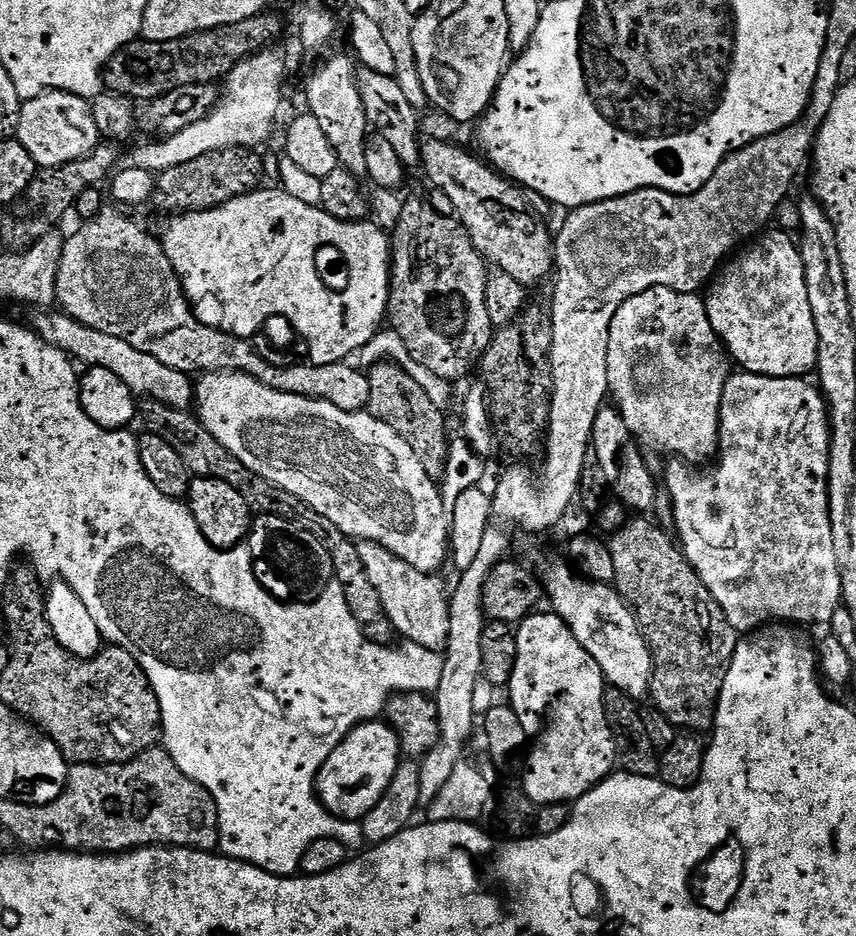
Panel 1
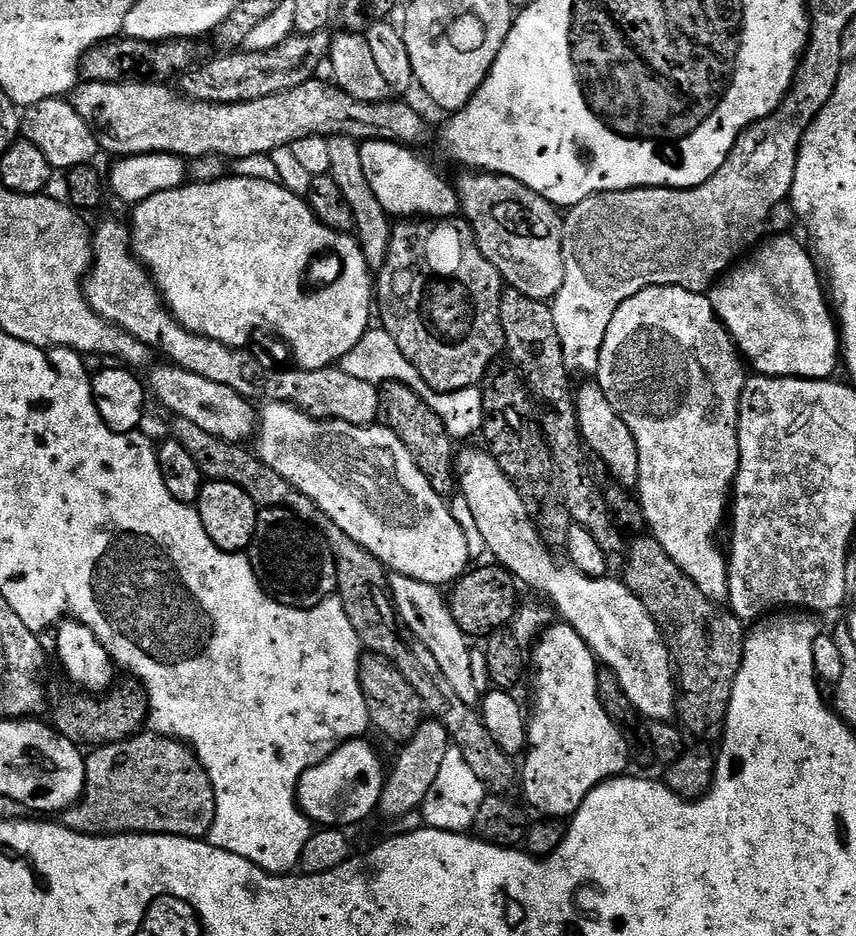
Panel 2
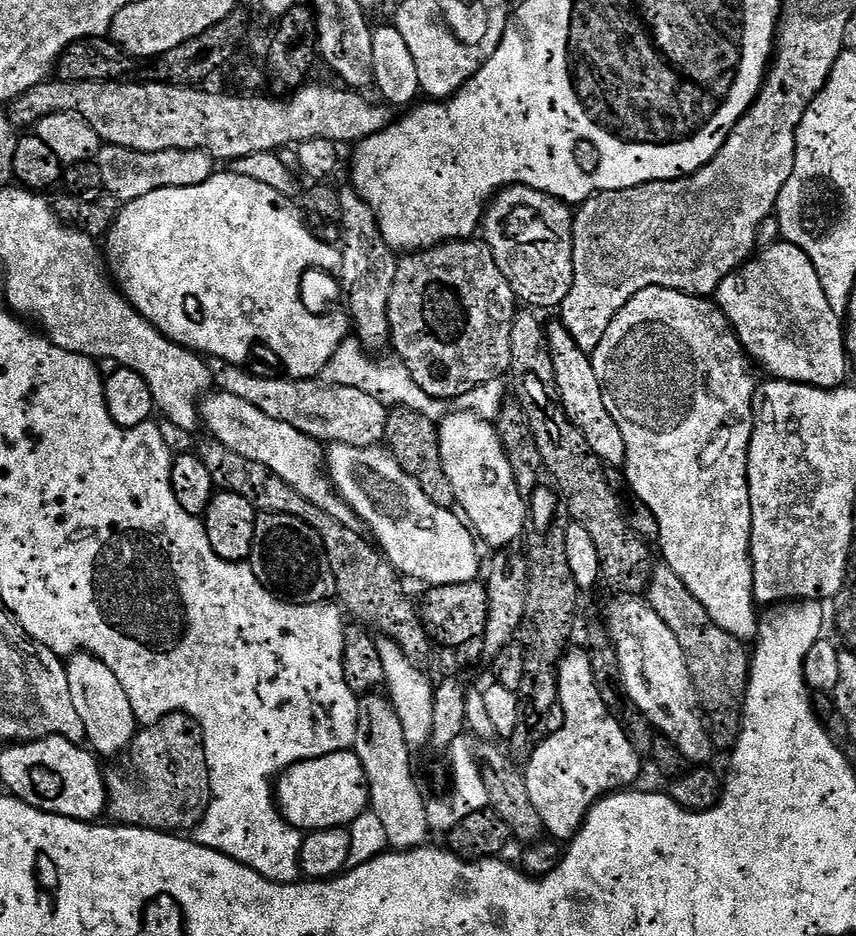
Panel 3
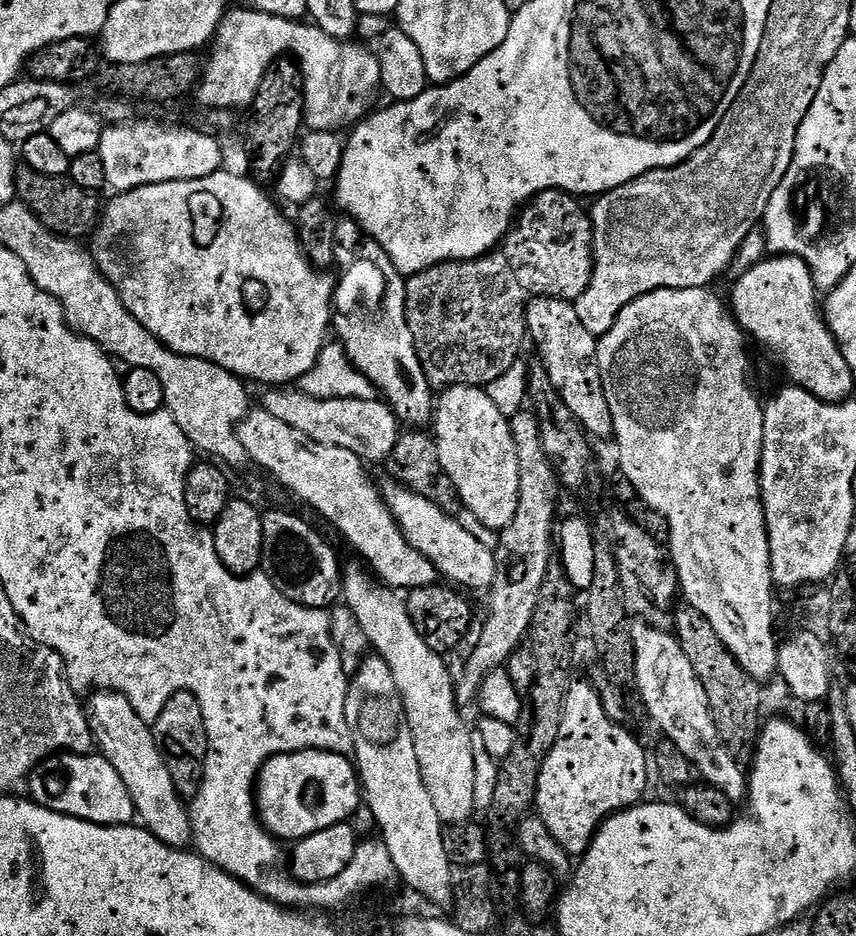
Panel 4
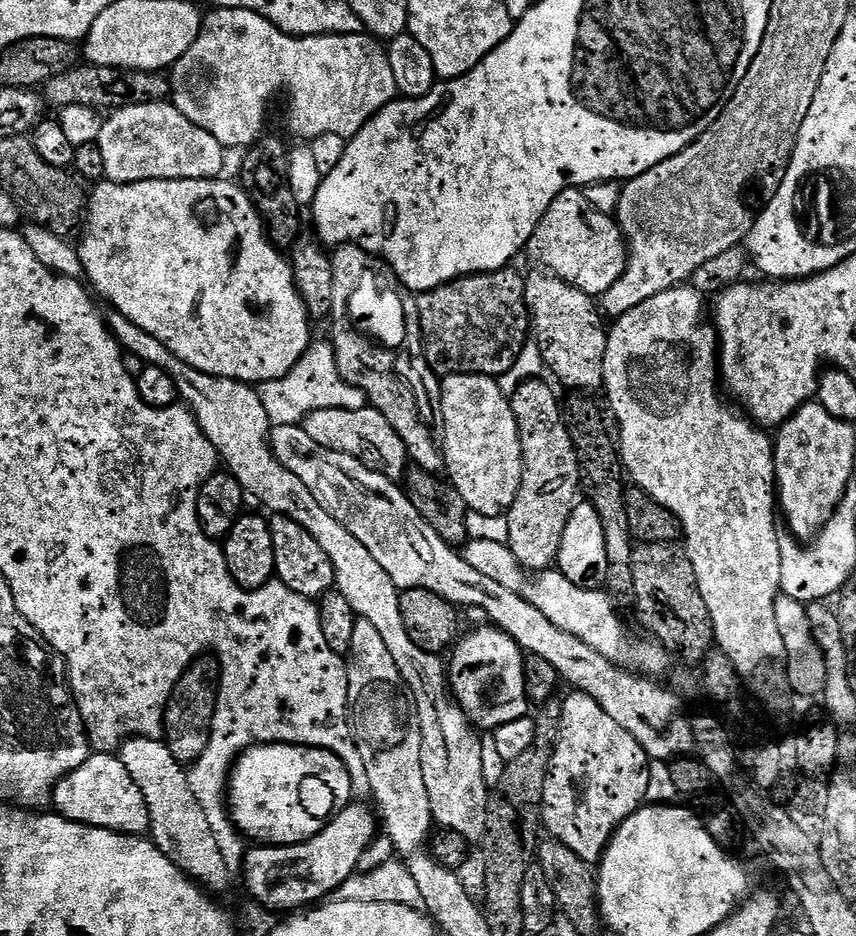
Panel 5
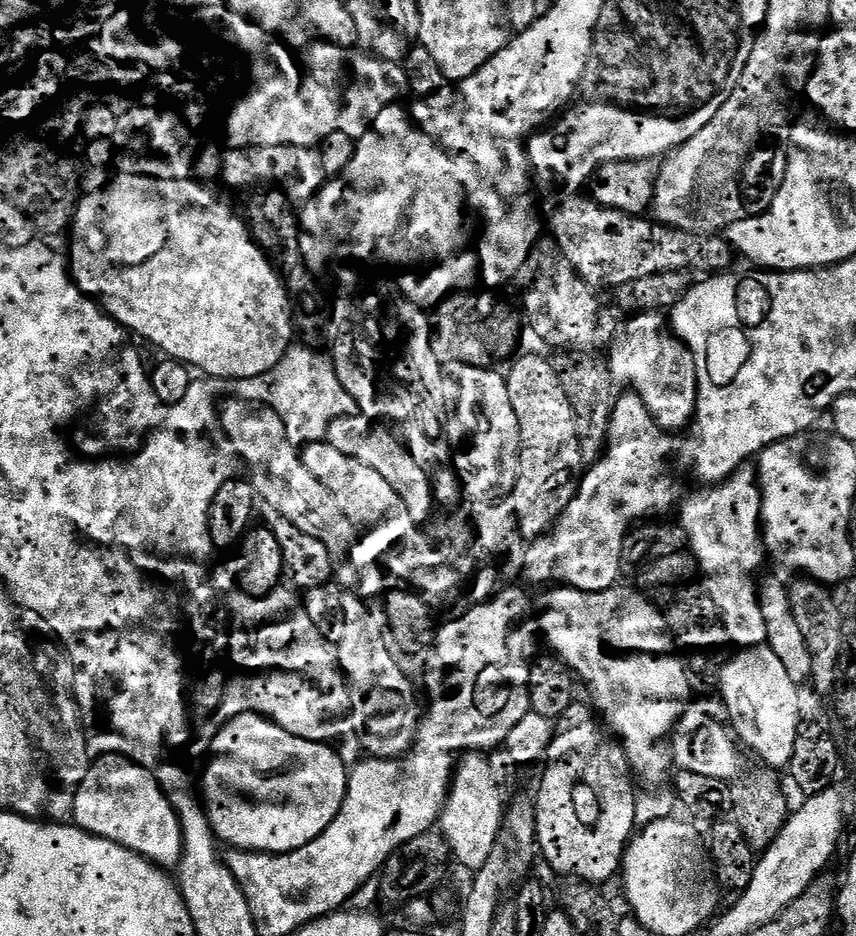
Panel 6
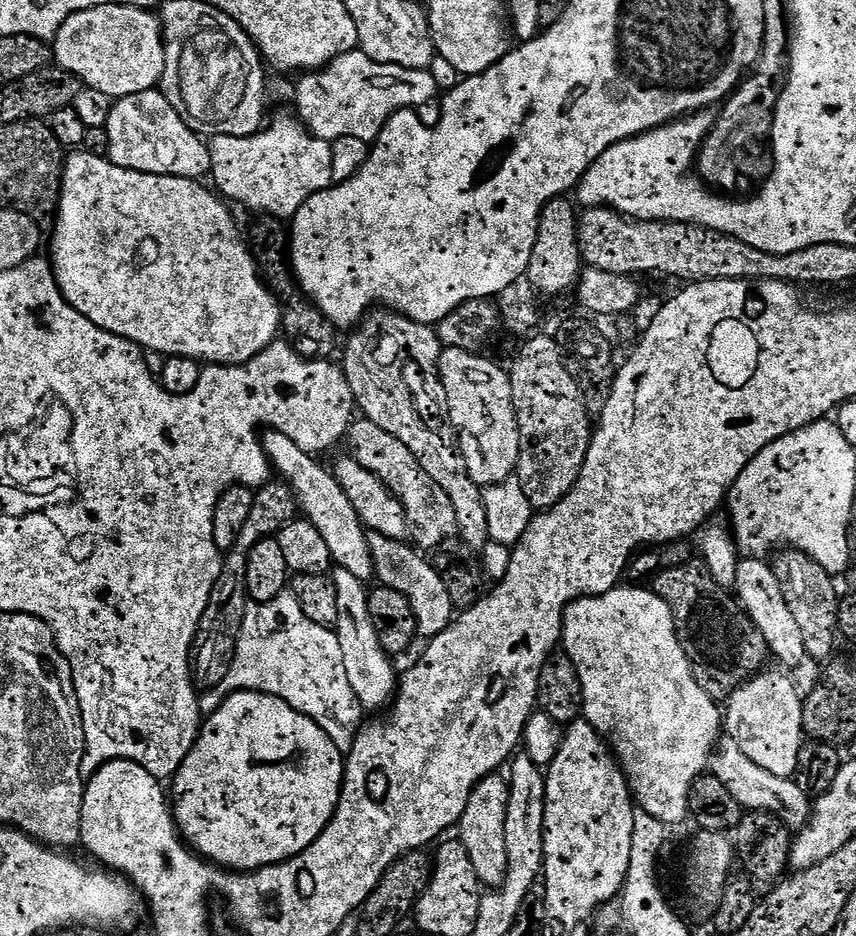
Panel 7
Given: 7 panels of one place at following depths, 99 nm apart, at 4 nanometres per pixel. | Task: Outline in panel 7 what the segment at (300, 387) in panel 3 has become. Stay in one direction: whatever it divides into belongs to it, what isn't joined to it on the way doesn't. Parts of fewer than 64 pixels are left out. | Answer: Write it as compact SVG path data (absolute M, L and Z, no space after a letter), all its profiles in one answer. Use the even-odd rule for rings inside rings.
M363 418L353 419L348 428L346 445L351 459L357 460L370 474L374 474L398 498L404 507L408 519L410 540L417 549L436 548L443 540L456 540L458 536L458 518L454 518L454 506L450 506L450 498L446 498L446 490L422 470L418 458L394 438L394 434L386 434L382 426L374 426L374 422Z

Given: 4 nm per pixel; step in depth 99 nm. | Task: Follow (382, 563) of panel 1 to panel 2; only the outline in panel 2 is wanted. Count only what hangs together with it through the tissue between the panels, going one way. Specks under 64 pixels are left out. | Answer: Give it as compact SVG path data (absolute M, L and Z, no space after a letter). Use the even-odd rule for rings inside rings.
M395 574L389 575L387 589L391 595L393 604L396 605L396 614L400 617L400 623L407 631L420 639L422 646L434 654L442 674L450 681L450 686L462 702L476 706L481 703L482 695L478 693L473 681L473 667L471 666L471 652L473 645L470 637L464 633L462 626L454 622L452 605L449 597L444 596L439 587L426 582L418 582L414 578L406 578Z

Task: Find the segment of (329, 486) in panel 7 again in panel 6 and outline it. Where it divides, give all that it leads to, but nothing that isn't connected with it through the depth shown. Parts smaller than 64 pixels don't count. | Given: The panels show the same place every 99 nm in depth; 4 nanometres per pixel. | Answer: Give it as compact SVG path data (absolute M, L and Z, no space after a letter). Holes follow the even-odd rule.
M228 398L225 404L223 401L218 411L228 441L240 455L243 467L252 471L250 483L257 497L263 503L265 500L279 519L289 520L298 526L298 530L310 534L310 538L318 538L318 542L330 550L335 579L347 591L365 598L383 597L386 592L385 569L358 546L358 529L349 522L346 514L342 514L342 510L338 510L338 502L334 502L330 490L310 474L304 465L301 449L288 437L286 426L276 411L263 406L253 407L247 400L235 398Z

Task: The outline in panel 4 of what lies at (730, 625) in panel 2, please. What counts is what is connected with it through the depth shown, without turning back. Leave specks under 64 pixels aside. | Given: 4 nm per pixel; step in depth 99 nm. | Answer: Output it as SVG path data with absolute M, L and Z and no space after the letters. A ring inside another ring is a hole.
M687 606L675 609L674 635L680 641L686 658L690 658L690 666L694 666L698 682L702 682L702 690L706 690L710 714L714 714L714 726L718 726L718 734L726 750L730 750L730 754L737 758L751 757L760 740L760 707L764 704L760 684L752 677L755 675L737 662L722 638L714 634L714 626L710 626L710 622L706 622L706 618L698 614L698 610Z

